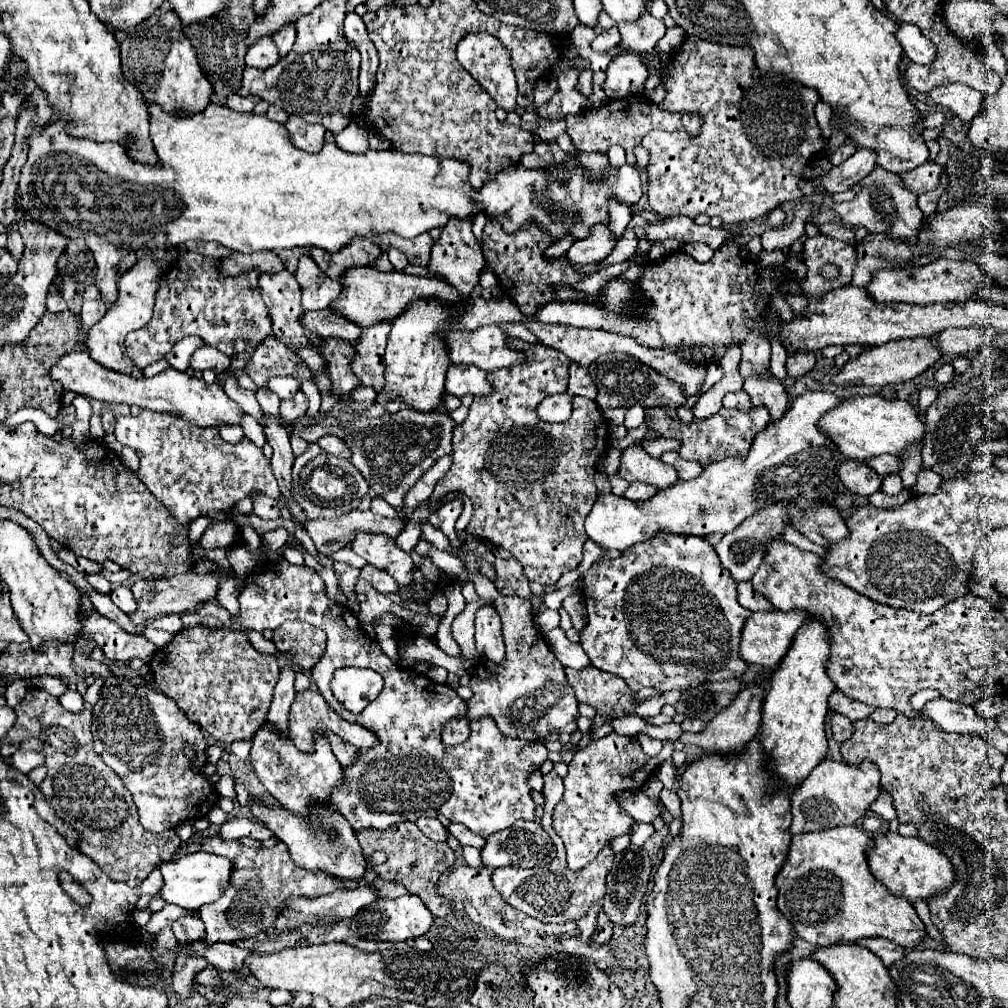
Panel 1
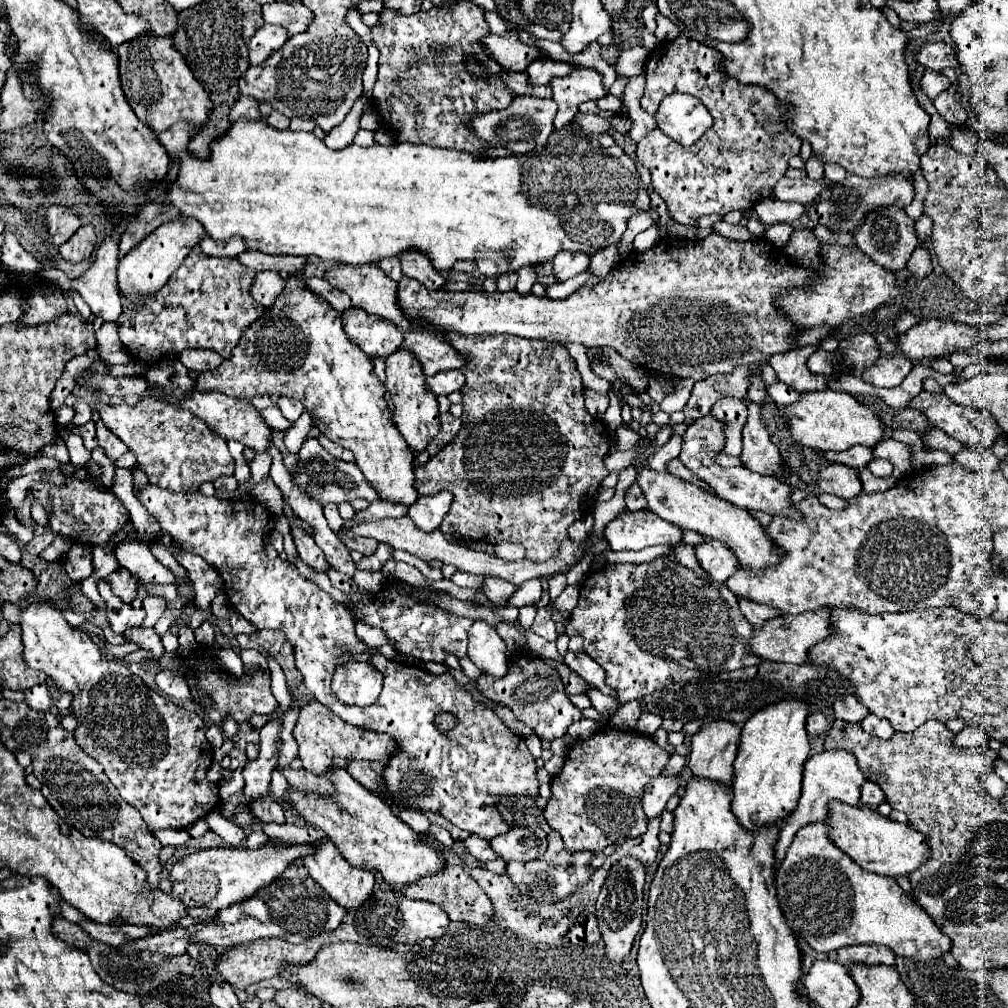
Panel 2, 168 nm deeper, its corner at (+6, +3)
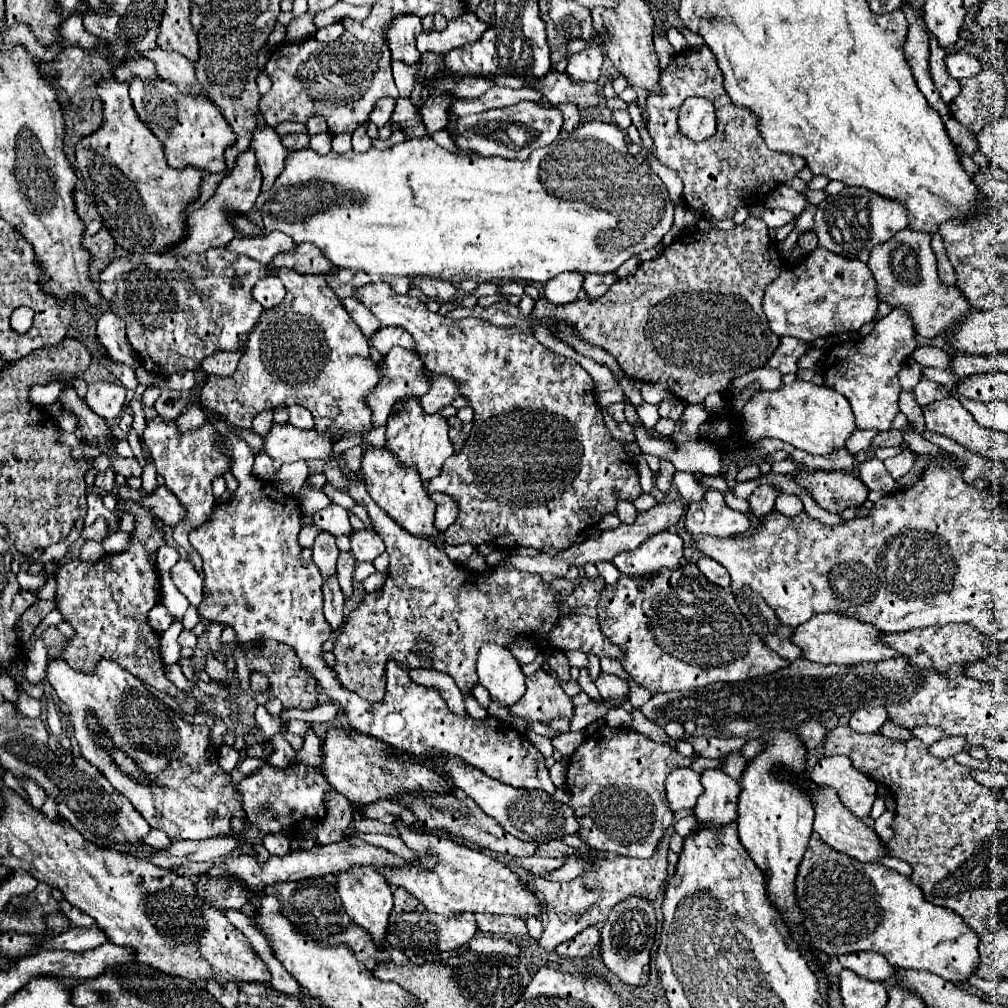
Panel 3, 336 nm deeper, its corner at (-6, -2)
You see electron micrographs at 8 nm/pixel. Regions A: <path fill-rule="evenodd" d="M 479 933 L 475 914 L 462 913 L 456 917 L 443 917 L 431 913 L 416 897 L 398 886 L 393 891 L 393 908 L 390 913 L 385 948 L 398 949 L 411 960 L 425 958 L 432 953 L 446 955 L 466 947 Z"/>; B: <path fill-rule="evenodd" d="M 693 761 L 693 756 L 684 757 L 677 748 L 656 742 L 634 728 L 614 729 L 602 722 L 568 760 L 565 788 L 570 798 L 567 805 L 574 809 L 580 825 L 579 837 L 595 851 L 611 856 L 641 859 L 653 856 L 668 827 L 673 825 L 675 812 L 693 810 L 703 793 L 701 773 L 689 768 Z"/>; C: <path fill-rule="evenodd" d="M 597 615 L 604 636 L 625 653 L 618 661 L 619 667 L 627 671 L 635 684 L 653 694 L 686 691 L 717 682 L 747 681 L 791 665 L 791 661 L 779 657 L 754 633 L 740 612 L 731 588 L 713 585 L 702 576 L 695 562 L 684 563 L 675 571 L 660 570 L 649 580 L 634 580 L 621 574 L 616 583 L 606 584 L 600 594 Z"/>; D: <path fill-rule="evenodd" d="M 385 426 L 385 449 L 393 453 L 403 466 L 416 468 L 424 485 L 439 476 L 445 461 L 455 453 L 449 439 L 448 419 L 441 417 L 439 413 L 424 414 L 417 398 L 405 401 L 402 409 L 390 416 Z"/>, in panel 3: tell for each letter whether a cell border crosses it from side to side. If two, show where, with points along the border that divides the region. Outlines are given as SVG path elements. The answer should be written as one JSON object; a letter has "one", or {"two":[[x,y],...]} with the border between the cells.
{"A":"one","B":{"two":[[688,768],[676,768],[664,782],[668,806],[674,812]]},"C":"one","D":"one"}

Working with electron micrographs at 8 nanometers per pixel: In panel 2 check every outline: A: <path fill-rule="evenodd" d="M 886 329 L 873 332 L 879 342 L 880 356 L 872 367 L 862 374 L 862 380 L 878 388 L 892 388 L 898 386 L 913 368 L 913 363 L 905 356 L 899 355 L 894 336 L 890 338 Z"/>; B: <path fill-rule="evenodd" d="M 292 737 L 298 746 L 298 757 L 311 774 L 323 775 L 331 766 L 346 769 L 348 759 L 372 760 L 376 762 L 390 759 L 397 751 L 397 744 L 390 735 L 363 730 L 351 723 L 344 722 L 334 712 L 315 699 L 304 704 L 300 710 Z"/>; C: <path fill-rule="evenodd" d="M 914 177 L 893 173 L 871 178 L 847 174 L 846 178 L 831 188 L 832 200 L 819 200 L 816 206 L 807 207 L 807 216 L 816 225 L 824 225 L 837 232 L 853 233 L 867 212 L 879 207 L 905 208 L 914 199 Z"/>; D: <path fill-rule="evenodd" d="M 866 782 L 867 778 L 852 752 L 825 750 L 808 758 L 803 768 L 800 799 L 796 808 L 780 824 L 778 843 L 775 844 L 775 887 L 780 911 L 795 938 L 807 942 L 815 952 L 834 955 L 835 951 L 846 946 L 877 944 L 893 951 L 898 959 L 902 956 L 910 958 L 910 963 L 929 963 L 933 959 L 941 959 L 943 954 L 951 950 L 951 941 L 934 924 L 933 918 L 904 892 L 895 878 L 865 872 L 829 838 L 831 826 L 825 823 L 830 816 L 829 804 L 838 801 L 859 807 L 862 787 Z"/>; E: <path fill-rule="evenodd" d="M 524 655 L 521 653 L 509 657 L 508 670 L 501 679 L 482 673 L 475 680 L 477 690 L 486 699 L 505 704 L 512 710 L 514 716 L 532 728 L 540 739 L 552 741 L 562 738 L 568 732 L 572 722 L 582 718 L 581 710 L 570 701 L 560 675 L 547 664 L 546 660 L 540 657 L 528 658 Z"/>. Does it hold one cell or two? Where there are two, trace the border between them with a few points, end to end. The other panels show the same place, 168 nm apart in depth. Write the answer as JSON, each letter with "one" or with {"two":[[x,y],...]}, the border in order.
{"A":"one","B":"one","C":"one","D":{"two":[[824,822],[804,825],[793,836],[779,867]]},"E":"one"}

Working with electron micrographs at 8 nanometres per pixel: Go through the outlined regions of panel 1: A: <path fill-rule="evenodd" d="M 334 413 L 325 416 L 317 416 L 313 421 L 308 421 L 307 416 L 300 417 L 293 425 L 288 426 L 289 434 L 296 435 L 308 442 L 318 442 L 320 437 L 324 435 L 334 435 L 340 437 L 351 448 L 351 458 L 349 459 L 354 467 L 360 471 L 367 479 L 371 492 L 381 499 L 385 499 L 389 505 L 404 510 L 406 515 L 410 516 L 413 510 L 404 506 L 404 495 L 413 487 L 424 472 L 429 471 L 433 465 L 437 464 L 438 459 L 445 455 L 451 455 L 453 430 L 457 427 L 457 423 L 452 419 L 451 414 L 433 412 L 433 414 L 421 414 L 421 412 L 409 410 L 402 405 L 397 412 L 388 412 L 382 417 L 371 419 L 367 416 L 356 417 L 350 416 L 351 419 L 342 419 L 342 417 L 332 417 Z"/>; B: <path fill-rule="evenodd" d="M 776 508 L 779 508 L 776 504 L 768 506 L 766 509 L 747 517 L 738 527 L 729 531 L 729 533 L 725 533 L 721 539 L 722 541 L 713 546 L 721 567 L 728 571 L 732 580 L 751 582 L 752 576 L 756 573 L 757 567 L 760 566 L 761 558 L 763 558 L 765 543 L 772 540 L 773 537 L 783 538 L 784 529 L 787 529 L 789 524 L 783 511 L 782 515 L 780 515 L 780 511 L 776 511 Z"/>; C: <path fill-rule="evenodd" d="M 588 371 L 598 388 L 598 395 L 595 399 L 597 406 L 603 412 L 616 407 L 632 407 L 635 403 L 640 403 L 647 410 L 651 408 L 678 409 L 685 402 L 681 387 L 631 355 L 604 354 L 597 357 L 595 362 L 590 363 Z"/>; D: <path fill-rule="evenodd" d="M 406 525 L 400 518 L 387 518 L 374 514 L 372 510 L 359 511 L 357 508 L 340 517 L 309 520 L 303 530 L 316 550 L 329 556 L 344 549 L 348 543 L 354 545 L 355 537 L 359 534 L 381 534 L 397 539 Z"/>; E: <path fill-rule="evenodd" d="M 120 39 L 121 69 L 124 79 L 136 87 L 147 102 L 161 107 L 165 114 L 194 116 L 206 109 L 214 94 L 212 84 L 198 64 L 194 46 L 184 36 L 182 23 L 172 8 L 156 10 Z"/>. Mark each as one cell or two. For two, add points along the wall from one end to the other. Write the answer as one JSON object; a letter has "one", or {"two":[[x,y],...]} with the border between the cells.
{"A":"one","B":"one","C":"one","D":"one","E":"one"}

